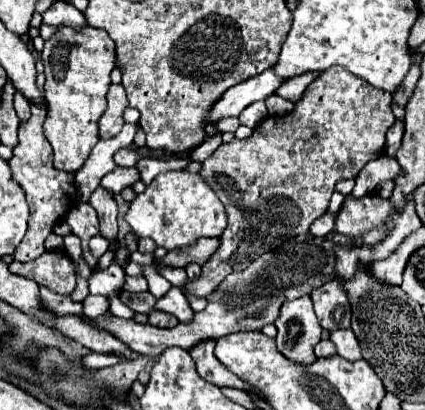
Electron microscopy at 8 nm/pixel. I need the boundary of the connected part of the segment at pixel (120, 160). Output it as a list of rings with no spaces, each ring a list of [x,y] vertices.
[[[121,148],[121,150],[115,152],[115,162],[119,166],[135,166],[139,158],[143,158],[143,156],[137,154],[137,152],[133,152],[133,150],[129,150],[129,148]]]

